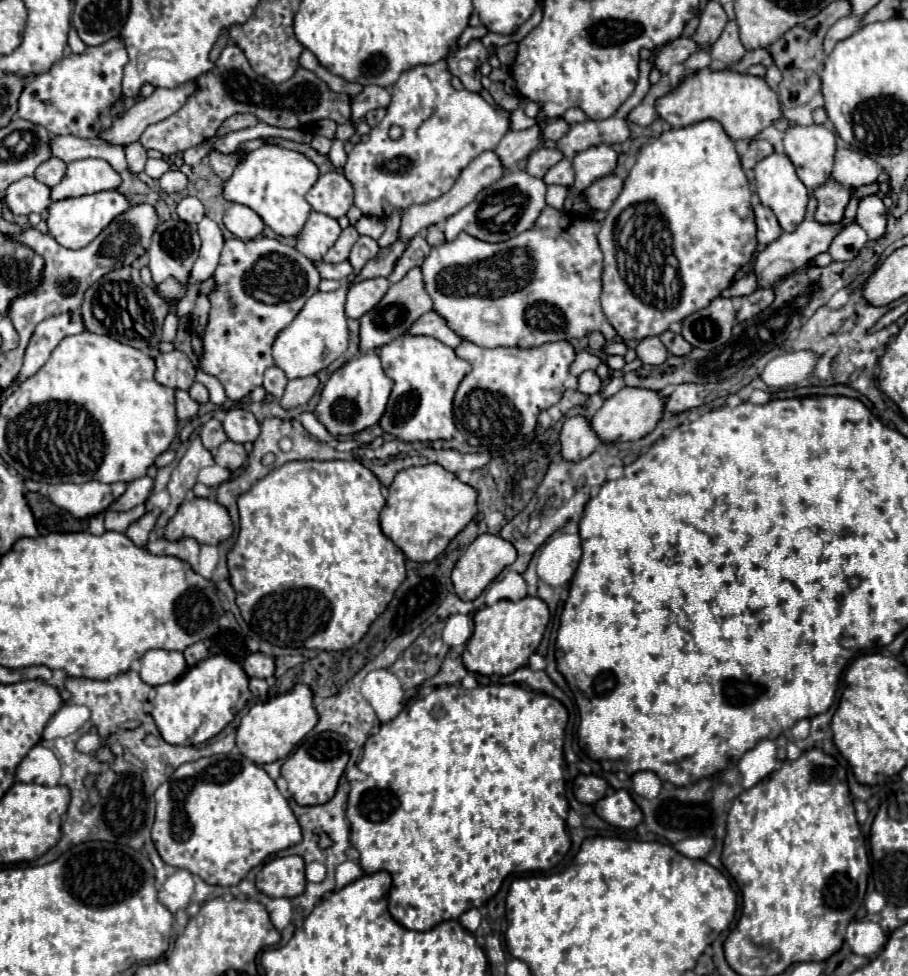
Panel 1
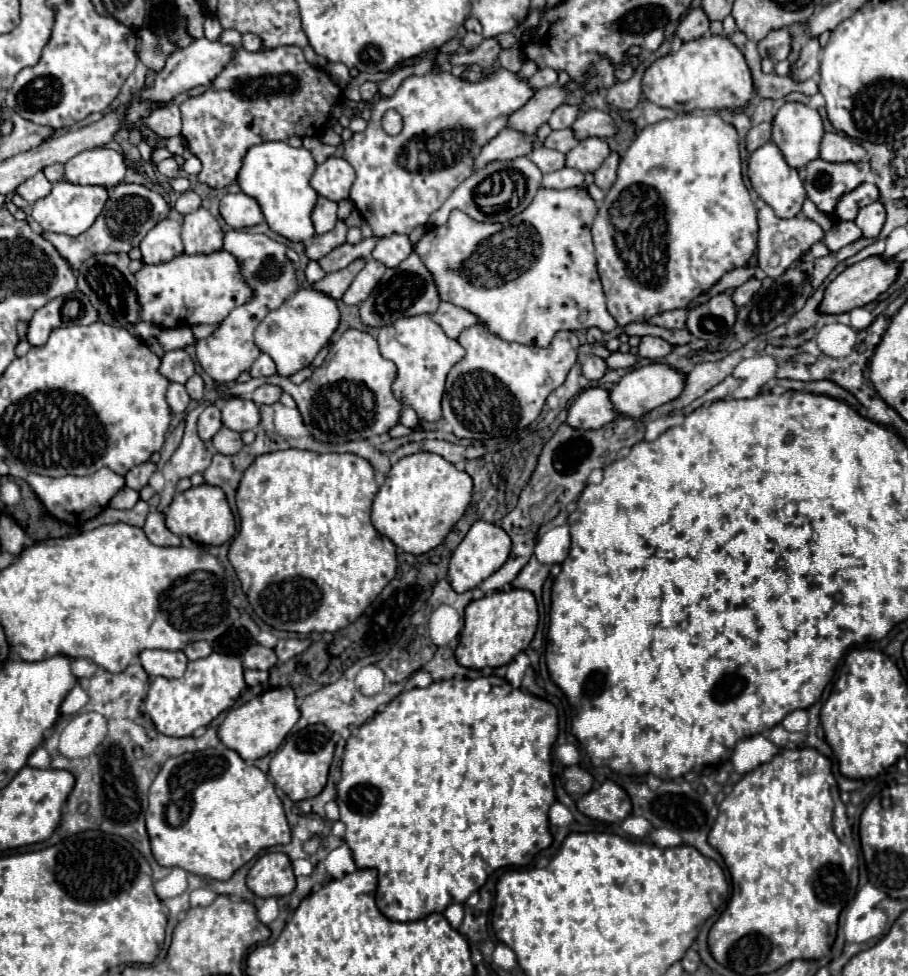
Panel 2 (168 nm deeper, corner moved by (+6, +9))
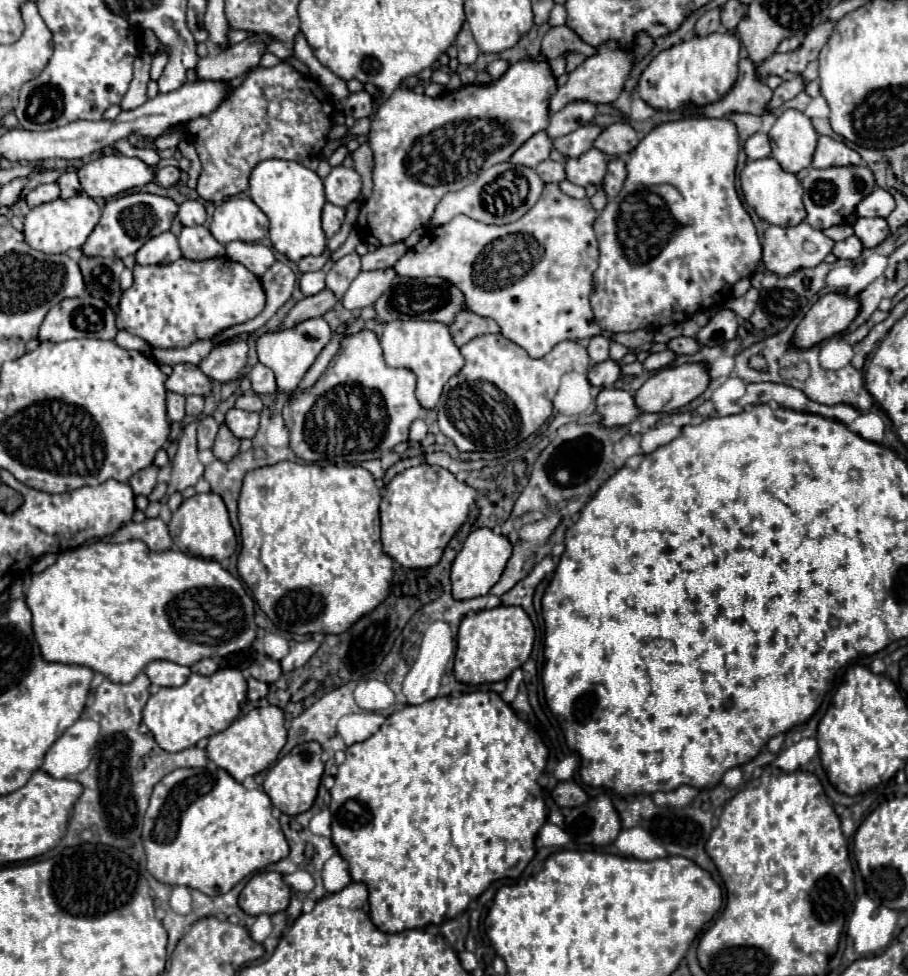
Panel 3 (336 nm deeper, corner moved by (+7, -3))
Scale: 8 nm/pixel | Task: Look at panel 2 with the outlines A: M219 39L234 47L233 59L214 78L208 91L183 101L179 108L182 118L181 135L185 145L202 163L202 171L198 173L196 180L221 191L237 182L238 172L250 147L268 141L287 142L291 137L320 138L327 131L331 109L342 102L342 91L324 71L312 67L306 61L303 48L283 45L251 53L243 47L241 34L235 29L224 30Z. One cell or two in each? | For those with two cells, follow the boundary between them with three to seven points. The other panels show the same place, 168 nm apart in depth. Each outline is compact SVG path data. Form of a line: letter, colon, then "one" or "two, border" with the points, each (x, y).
A: one

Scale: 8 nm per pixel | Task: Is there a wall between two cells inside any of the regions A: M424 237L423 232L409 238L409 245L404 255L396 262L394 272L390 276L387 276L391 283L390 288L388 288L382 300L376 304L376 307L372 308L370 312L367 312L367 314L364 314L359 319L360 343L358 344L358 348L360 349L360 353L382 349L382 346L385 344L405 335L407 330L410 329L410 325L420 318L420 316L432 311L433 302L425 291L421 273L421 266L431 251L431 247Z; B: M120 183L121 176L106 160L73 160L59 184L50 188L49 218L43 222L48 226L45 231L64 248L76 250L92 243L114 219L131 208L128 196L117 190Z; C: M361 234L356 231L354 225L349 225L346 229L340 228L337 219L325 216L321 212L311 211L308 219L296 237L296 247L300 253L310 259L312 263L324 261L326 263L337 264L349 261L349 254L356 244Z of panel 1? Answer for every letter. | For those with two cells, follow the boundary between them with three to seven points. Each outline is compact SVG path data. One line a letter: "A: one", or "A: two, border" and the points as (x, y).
A: two, border (420, 267), (412, 267), (398, 281), (391, 283)
B: two, border (116, 189), (103, 189), (94, 193), (68, 197), (51, 203)
C: two, border (342, 229), (333, 244), (321, 257), (322, 260)

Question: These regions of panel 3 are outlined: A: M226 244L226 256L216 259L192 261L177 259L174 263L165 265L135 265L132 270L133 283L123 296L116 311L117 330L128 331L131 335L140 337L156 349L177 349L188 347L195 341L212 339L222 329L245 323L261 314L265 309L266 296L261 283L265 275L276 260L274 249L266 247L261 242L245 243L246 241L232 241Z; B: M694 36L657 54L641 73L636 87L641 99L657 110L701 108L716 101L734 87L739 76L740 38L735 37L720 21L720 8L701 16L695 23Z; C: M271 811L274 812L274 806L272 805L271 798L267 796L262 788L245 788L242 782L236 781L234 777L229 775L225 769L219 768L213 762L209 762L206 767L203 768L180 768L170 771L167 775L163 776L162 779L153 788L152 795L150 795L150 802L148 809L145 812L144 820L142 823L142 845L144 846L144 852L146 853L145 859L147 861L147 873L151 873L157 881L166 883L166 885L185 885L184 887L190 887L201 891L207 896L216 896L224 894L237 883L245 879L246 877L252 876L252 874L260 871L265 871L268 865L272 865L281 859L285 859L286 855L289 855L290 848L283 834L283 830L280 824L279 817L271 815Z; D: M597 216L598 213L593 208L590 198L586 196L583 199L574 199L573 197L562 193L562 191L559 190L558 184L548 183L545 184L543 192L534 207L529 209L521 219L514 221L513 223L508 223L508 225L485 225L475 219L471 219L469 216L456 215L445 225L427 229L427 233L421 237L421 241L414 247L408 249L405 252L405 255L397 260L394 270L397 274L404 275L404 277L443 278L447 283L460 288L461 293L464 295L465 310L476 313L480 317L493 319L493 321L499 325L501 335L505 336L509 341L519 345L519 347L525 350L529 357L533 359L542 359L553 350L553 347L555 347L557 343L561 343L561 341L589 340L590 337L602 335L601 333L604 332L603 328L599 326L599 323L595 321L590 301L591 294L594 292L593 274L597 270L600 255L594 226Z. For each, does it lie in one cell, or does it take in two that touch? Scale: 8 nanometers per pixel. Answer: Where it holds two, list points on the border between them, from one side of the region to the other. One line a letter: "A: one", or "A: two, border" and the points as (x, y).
A: two, border (226, 256), (240, 262), (260, 279)
B: two, border (724, 31), (713, 32), (705, 36), (694, 36)
C: one
D: one

